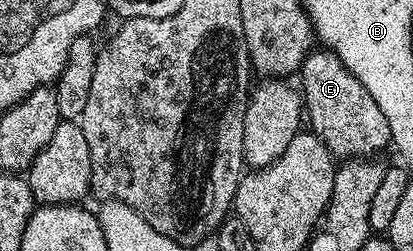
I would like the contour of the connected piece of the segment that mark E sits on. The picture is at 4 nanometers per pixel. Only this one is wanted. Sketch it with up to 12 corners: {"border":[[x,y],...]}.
{"border":[[333,51],[300,70],[309,128],[338,159],[391,144],[376,99]]}

